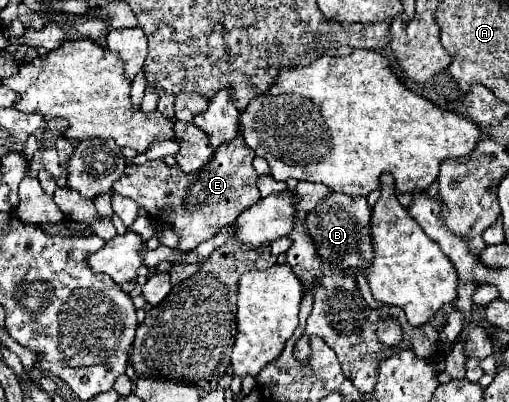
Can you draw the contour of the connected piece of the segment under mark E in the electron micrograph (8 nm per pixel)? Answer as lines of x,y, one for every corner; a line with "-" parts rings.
234,137
232,141
220,145
214,151
210,165
200,171
184,173
178,165
168,167
162,159
146,161
144,165
128,165
122,177
114,183
112,191
130,197
148,211
154,223
170,225
180,235
180,251
190,251
198,243
212,239
218,229
236,221
240,211
248,209
260,199
256,179
258,173
252,167
254,153
244,145
244,137

